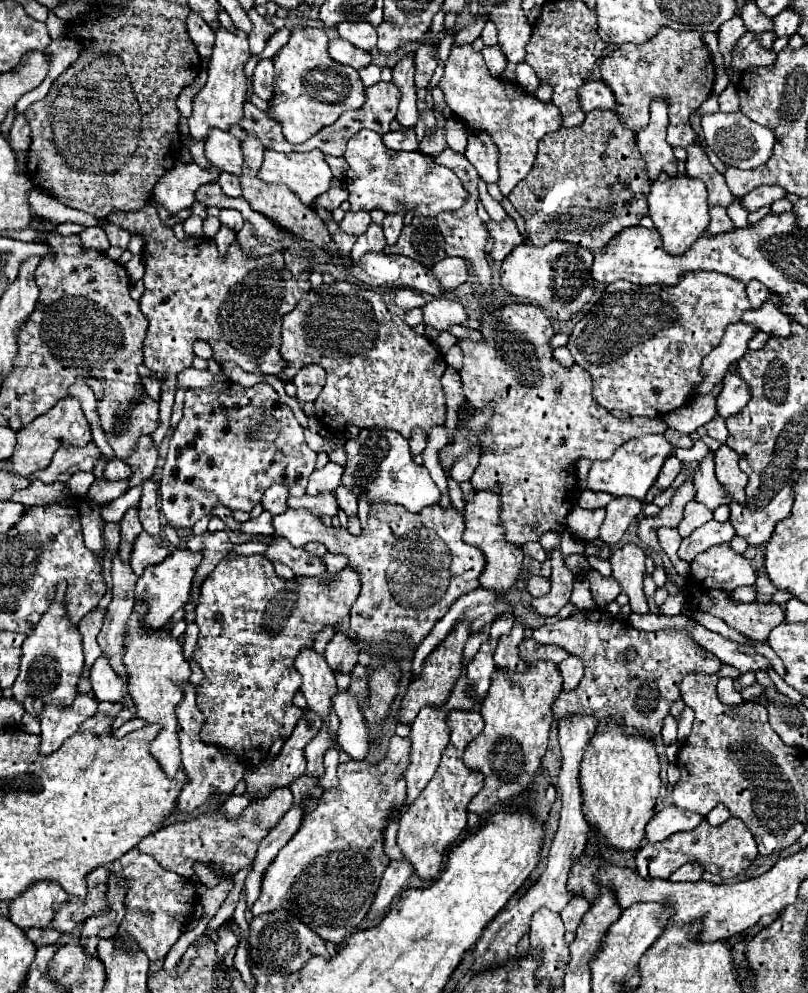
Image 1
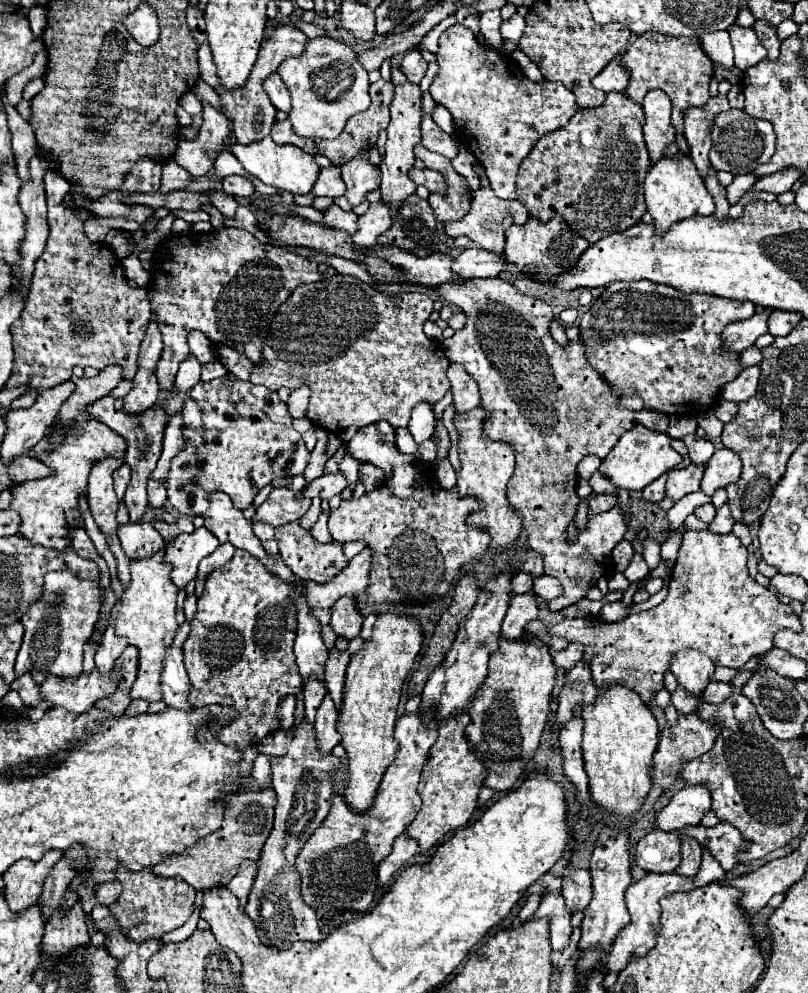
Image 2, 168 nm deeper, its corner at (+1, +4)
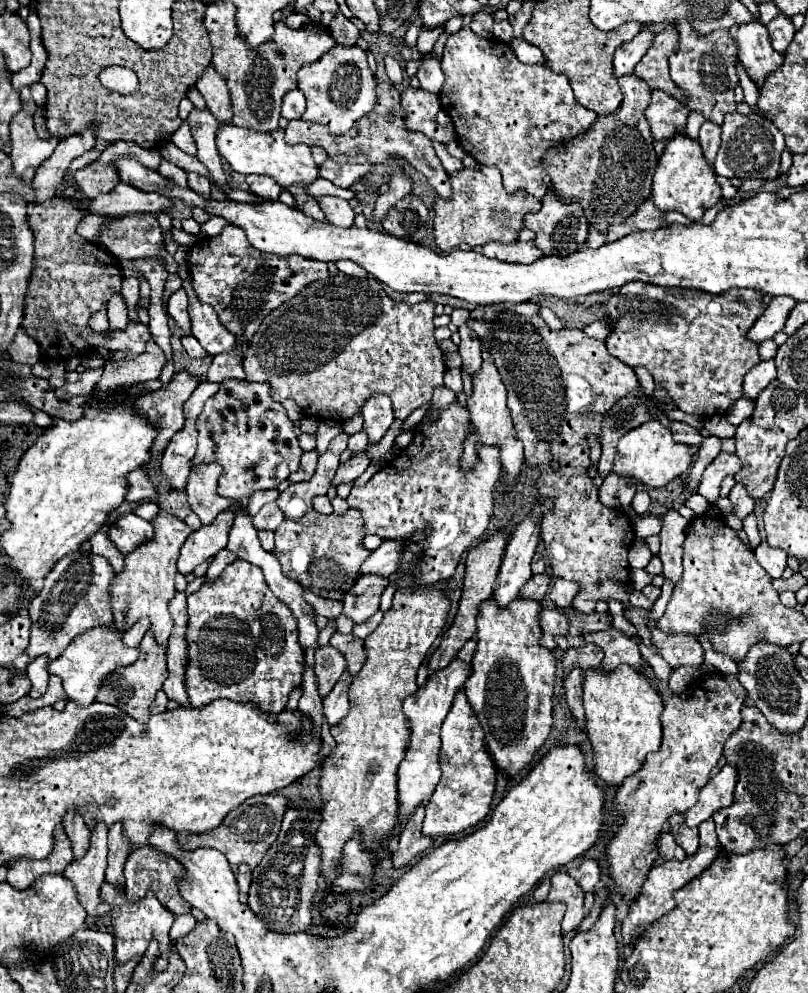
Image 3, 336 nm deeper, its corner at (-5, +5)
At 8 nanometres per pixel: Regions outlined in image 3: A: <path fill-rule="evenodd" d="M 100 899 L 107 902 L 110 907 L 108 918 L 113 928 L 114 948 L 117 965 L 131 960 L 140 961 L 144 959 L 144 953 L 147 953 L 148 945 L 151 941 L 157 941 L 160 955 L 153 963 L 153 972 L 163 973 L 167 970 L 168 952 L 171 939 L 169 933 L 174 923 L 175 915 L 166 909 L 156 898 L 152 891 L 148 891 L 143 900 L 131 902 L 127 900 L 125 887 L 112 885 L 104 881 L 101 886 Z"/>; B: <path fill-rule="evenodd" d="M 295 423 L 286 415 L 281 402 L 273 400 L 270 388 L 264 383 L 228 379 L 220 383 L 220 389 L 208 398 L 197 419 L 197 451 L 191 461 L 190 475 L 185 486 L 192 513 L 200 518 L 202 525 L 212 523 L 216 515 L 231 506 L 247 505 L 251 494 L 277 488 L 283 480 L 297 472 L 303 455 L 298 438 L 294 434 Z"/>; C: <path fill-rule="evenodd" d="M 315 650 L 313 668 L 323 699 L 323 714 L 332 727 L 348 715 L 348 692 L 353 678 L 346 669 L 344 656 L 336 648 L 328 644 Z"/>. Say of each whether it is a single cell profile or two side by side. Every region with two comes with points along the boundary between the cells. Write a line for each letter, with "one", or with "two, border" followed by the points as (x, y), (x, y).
A: one
B: two, border (192, 466), (215, 461), (222, 468), (216, 492), (238, 504)
C: two, border (346, 670), (339, 676), (323, 699)

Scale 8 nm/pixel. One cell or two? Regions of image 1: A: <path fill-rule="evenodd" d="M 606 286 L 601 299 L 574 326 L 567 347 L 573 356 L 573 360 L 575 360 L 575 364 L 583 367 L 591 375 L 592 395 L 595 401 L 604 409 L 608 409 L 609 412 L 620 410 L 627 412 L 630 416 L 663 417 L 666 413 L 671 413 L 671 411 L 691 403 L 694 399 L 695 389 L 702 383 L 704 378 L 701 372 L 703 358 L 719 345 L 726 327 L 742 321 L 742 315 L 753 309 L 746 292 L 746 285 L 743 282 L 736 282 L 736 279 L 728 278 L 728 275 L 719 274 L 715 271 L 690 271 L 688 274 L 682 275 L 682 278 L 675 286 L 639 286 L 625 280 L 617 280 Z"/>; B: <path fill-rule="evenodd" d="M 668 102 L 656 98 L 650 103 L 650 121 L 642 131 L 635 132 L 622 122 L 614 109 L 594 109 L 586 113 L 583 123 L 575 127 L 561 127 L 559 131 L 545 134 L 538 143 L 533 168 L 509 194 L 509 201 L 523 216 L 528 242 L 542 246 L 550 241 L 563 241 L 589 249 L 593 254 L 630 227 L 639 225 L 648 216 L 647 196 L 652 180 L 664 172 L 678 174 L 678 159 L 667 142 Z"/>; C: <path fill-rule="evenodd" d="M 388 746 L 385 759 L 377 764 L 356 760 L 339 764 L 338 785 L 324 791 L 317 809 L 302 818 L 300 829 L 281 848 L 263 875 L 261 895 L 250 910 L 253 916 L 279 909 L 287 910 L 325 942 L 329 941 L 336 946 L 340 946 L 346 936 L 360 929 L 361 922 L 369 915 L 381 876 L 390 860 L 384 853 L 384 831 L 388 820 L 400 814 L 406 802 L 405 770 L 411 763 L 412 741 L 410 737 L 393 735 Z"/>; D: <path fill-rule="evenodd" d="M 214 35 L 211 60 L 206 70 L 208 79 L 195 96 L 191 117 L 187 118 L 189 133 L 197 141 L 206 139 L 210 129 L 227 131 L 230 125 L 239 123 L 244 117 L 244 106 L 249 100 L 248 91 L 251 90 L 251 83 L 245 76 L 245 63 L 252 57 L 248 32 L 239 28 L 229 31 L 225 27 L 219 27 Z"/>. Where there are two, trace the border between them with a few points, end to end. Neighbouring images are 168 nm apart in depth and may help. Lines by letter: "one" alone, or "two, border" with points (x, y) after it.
A: one
B: two, border (637, 132), (635, 144), (646, 166), (647, 176), (651, 180)
C: one
D: one

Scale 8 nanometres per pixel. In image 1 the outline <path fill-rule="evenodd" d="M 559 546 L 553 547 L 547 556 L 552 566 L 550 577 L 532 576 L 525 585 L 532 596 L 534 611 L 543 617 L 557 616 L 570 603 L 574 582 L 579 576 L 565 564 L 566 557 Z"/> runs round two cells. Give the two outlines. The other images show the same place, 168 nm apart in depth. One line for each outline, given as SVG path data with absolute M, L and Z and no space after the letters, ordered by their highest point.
M557 544L549 552L548 558L551 560L552 573L549 578L551 589L544 597L532 598L532 606L536 613L543 617L554 617L561 612L561 609L570 603L571 594L574 588L576 577L567 564L565 555L561 552L561 547Z
M540 575L532 576L528 579L525 589L528 590L532 598L544 597L546 593L549 593L551 583L549 582L549 578L545 578Z

